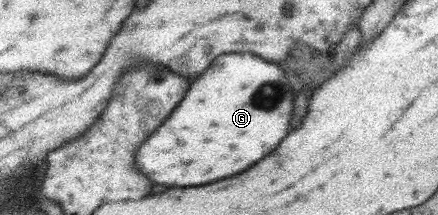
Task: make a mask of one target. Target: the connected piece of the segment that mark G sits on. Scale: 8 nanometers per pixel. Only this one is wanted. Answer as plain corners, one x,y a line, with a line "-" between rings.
226,53
216,57
196,79
196,85
194,81
190,83
188,93
170,117
142,143
142,149
136,153
138,169
150,181
168,187
196,187
248,169
274,151
274,147
286,137
294,101
292,89
284,79
284,71
275,62
262,61
250,53

